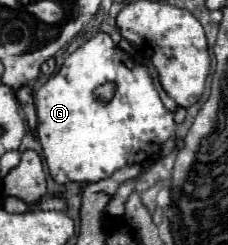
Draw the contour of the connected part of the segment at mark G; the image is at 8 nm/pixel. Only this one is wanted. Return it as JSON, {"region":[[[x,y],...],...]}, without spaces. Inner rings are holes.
{"region":[[[102,32],[72,52],[58,74],[40,86],[34,96],[34,106],[38,114],[38,141],[52,178],[60,184],[98,182],[126,164],[150,160],[176,130],[172,112],[164,108],[148,70],[134,64]],[[102,82],[116,84],[114,100],[108,104],[94,98],[94,90]]]}

